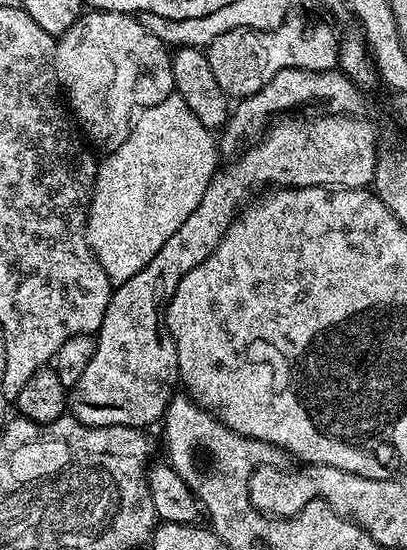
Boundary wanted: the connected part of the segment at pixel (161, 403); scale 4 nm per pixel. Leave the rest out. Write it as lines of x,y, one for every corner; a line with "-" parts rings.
318,115
319,116
313,117
312,120
285,120
289,118
283,118
279,120
281,121
280,124
272,123
270,127
263,132
261,138
256,139
254,143
244,148
230,162
224,163
227,165
225,165
224,168
222,165
221,170
216,171
215,175
211,177
209,186
205,190
205,194
201,198
197,210
193,210
193,214
189,214
189,218
185,218
185,222
181,222
181,226
177,226
177,231
169,237
169,242
165,242
165,246
161,246
161,250
157,250
157,254
153,254
151,261
148,262
142,270
137,274
133,274
133,278
122,281
122,283
112,291
111,301
105,310
103,325
99,327
97,333
93,358
89,358
89,366
85,366
85,374
81,374
81,378
77,383
75,383
69,392
69,412
76,420
81,421
83,424
88,424
89,426
113,426
114,424
126,424
129,428
138,428
140,430
146,429
148,427
146,424
151,424
154,420
155,423
162,421
163,411
167,409
168,402
173,399
171,387
176,387
177,377
179,375
175,343
172,342
170,336
168,336
166,331
164,331
165,324
163,319
165,316
167,301
170,300
171,295
174,294
175,287
179,285
181,278
185,274
189,274
189,270
193,270
201,262
205,262
205,258
209,258
209,254
213,254
213,250
221,242
221,238
226,234
228,226
230,226
236,216
239,215
248,197
252,194
258,193
260,190
266,189
268,186
274,186
275,188
334,188
336,186
340,188
367,188
368,185
374,181
375,167
377,166
377,158
379,157
381,148
380,145
375,145
375,128
370,124
368,121
369,119
360,118
358,116

